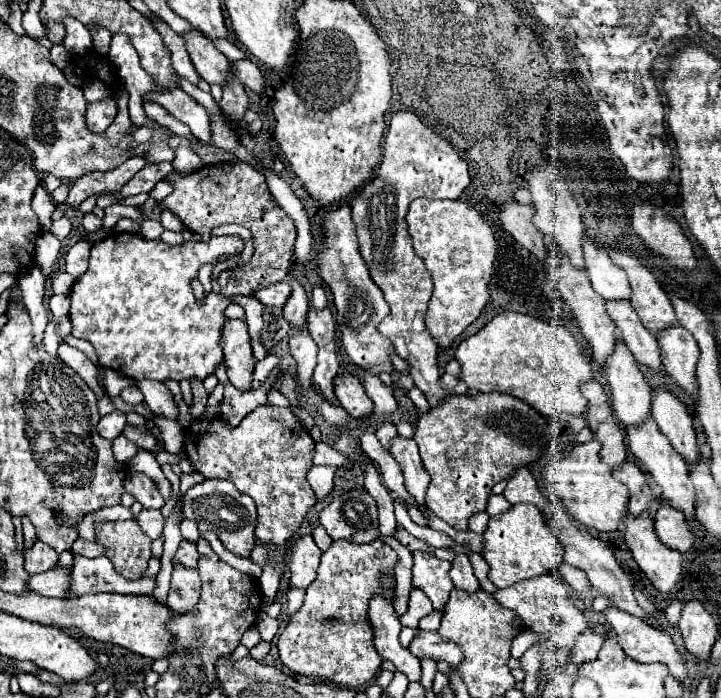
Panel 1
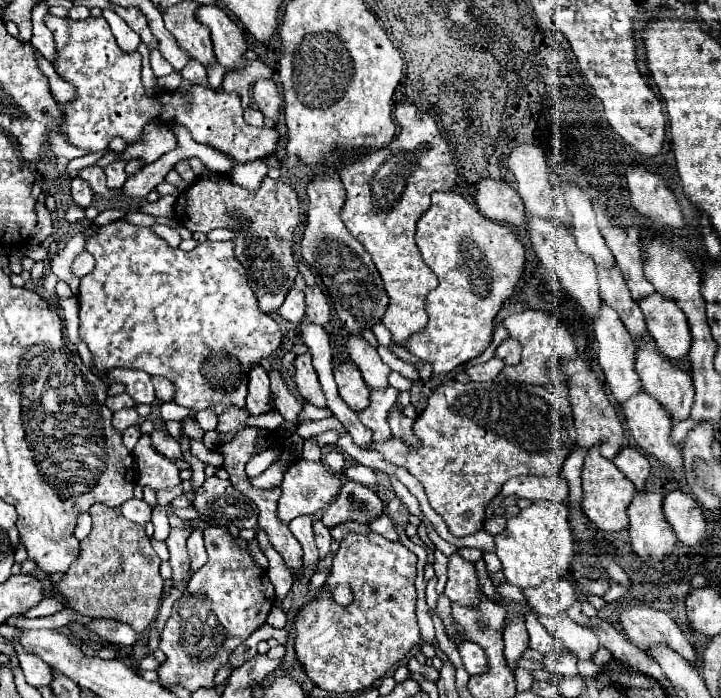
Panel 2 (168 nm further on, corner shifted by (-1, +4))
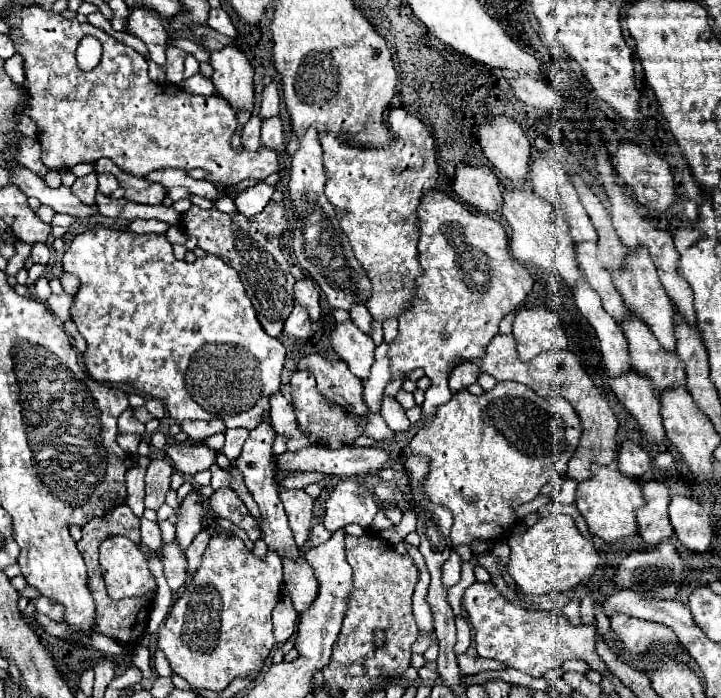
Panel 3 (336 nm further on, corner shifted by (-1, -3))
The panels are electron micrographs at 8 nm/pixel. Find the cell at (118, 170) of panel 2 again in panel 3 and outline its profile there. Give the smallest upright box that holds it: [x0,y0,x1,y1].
[98,174,120,194]

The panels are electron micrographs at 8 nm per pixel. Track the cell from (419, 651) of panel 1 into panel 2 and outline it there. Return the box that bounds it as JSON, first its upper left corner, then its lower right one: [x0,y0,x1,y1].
[460,641,488,675]

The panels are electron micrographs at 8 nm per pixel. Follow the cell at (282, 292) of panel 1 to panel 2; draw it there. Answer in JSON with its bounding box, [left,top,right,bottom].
[278,289,306,325]

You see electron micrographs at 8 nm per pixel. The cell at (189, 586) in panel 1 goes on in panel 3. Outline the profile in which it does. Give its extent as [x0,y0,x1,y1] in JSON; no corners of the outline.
[176,492,202,552]

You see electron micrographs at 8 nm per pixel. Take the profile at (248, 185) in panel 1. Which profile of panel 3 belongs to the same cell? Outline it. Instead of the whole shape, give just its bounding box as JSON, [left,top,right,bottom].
[180,202,294,336]

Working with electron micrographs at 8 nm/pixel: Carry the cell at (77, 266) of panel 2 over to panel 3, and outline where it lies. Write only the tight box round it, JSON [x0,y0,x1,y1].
[60,272,80,296]

